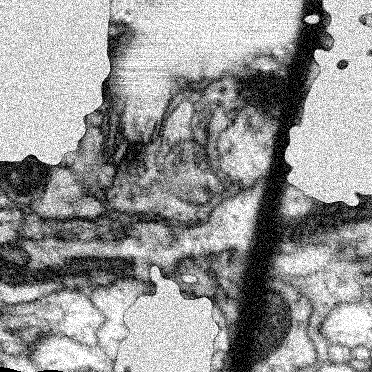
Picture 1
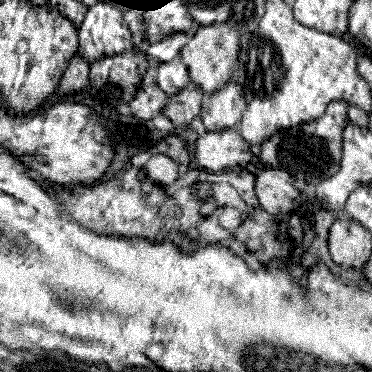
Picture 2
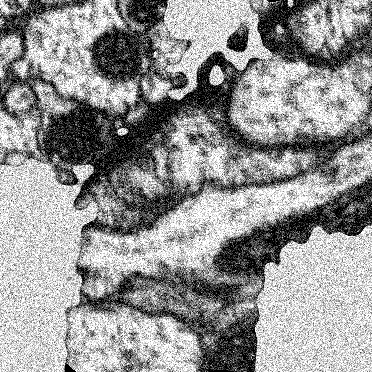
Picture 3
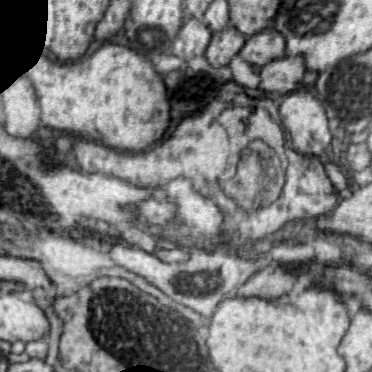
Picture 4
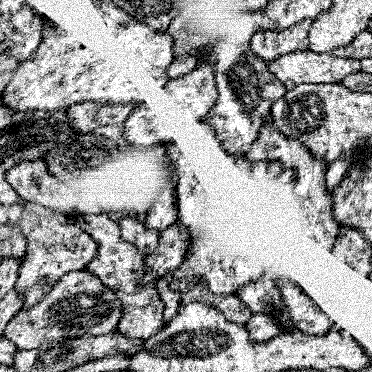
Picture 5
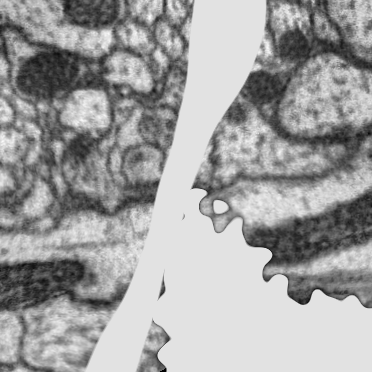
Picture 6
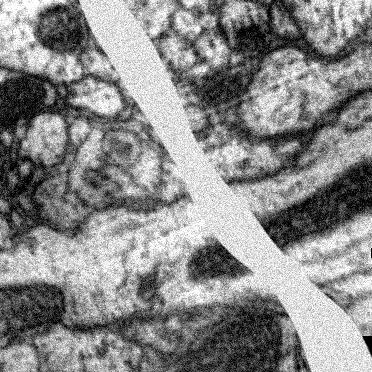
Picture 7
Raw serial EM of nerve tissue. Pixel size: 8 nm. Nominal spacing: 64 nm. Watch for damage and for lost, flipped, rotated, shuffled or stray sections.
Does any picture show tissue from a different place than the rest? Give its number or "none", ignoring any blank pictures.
5

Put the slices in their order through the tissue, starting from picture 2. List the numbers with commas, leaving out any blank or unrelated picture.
2, 7, 6, 3, 1, 4

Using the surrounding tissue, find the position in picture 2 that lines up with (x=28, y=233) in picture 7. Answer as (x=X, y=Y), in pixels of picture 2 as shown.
(x=288, y=287)

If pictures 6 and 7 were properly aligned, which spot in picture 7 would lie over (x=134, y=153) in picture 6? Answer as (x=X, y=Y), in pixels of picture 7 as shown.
(x=98, y=171)

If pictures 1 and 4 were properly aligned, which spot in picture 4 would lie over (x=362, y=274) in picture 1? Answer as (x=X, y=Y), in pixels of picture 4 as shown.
(x=18, y=271)

